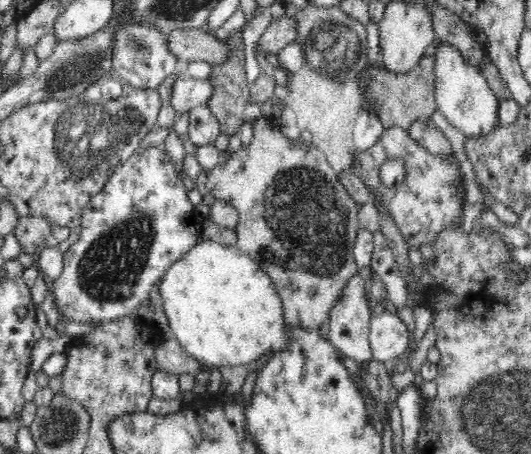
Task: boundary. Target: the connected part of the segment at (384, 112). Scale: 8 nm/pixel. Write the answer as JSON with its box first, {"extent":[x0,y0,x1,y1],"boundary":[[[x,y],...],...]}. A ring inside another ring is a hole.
{"extent":[367,54,437,131],"boundary":[[[435,54],[424,56],[419,63],[406,74],[395,74],[388,72],[383,65],[378,65],[376,70],[370,72],[370,80],[367,83],[367,106],[371,106],[377,112],[383,128],[390,128],[391,125],[398,125],[406,131],[410,126],[420,120],[432,116],[437,109],[435,101],[435,83],[434,77]]]}

